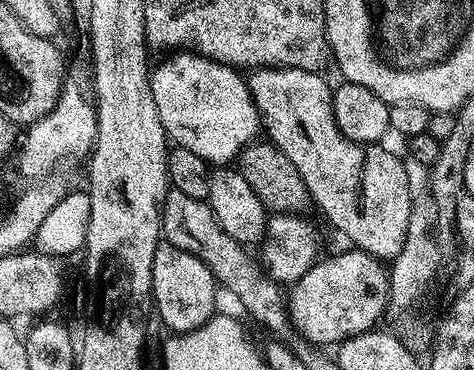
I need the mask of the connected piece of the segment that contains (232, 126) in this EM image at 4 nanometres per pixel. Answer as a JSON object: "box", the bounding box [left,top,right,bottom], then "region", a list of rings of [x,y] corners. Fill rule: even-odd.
{"box":[150,52,262,164],"region":[[[176,52],[165,58],[168,59],[150,74],[154,104],[158,108],[165,135],[175,145],[190,148],[194,156],[202,156],[202,160],[209,164],[228,164],[231,158],[232,161],[239,159],[241,150],[257,141],[259,134],[256,133],[262,130],[260,109],[248,90],[245,75],[239,69],[211,62],[209,58],[201,58],[195,52]]]}

